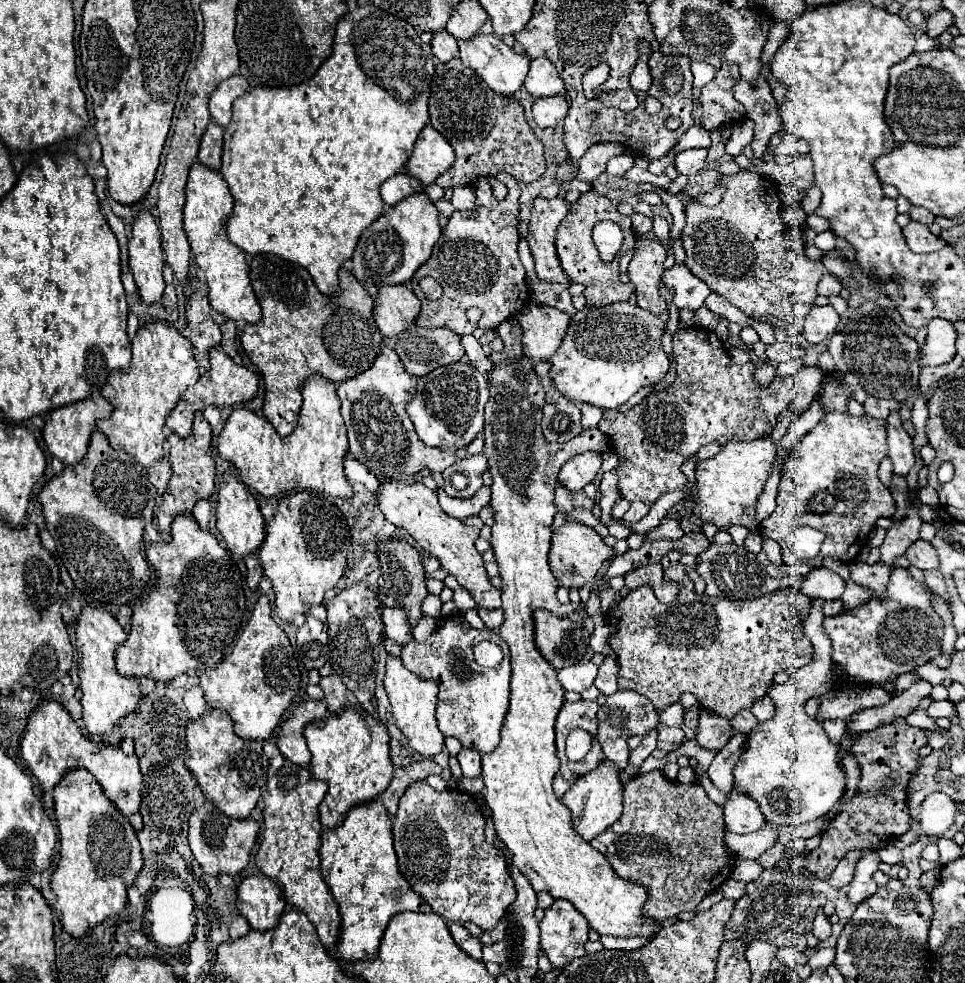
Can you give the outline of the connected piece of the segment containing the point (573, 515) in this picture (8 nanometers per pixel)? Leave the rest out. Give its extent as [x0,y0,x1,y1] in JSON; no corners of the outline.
[565,508,606,528]

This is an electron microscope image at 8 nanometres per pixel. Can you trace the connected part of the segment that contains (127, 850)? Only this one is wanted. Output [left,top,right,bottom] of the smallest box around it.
[50,770,144,938]

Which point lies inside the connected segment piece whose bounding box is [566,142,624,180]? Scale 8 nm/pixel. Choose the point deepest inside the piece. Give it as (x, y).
(593, 163)

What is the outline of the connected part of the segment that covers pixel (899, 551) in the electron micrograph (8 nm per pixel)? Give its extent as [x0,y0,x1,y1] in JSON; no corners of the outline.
[880,508,922,566]

